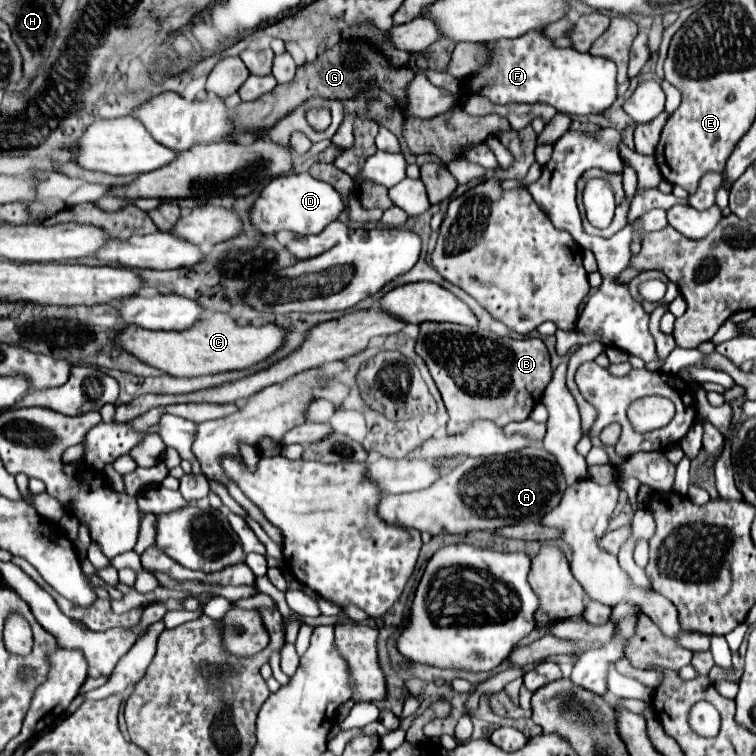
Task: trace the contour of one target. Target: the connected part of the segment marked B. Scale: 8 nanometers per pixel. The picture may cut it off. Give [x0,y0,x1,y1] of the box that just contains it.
[415,322,553,434]

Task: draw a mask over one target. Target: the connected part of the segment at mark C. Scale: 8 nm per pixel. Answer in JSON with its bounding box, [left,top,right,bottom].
[123,314,287,378]

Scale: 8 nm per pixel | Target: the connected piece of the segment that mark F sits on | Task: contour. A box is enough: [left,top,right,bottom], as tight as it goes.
[469,30,617,116]

